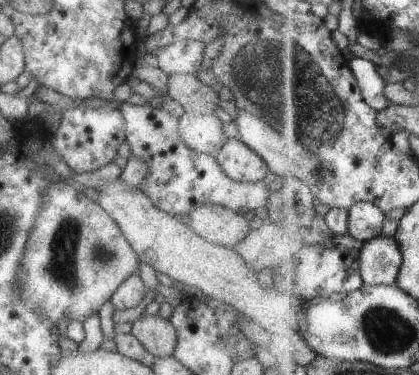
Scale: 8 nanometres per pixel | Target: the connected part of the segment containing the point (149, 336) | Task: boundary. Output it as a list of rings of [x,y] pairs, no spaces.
[[[142,313],[131,324],[130,333],[155,357],[172,355],[176,344],[176,331],[172,323],[158,313],[155,315]]]

